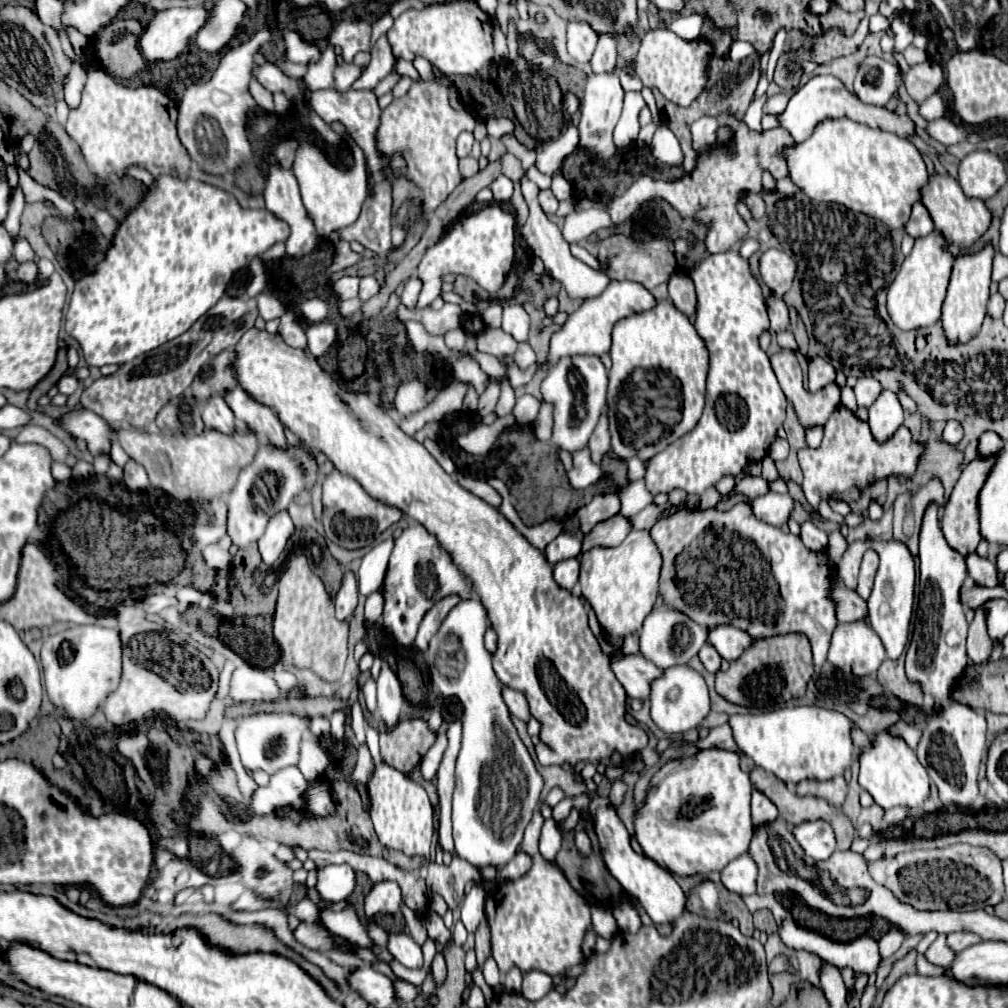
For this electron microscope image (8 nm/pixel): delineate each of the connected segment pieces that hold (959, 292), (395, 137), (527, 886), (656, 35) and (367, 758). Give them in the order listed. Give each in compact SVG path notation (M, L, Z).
M985 246L977 254L965 254L961 258L955 258L947 296L941 308L941 324L943 324L945 340L949 340L949 344L967 344L971 338L975 338L975 334L981 328L985 318L985 306L989 300L993 256L995 256L993 246Z
M437 80L425 82L413 82L411 90L403 96L393 100L383 112L381 112L381 128L377 128L377 152L385 152L385 178L393 180L393 170L389 168L389 160L393 158L393 154L401 152L401 156L405 156L405 172L401 176L405 176L407 180L411 180L419 190L421 190L421 208L423 214L427 216L429 212L433 212L453 190L455 186L463 180L463 176L459 174L457 168L457 156L455 156L455 140L463 130L473 130L477 120L467 109L461 109L459 112L453 110L449 106L449 94L447 88L443 84L439 84Z
M532 818L525 829L521 850L532 859L531 870L521 876L515 882L503 882L501 886L497 886L489 896L487 896L487 904L485 904L485 912L487 912L487 920L489 920L489 928L491 928L491 948L493 948L493 958L497 960L499 970L505 974L511 966L517 966L521 972L529 972L529 970L541 970L547 972L551 976L555 974L565 974L565 976L579 976L585 968L585 958L581 952L581 942L585 936L585 930L591 926L591 912L589 912L589 904L585 902L585 898L575 892L567 878L545 858L541 858L538 850L539 838L541 834L543 821L540 818Z
M669 30L647 32L637 52L637 76L643 86L657 88L665 98L679 106L689 106L703 90L707 82L707 64L711 58L711 46L703 40L683 40Z
M359 746L359 754L357 754L357 764L353 768L353 774L351 774L351 782L357 786L357 784L363 784L367 786L369 778L371 778L371 772L373 772L373 760L371 760L371 754L367 750L367 746Z

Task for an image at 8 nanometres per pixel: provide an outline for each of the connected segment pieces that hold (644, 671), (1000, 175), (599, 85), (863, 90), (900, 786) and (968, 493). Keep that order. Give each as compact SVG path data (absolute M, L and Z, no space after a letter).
M619 650L613 654L611 668L617 680L621 682L621 686L625 688L627 696L639 698L639 700L649 698L651 682L661 676L661 670L653 662L645 660L641 654L623 656Z
M975 150L967 154L957 170L957 182L965 196L987 200L1007 180L1007 170L995 152Z
M591 74L587 78L583 106L581 106L581 120L577 124L579 130L579 148L595 154L601 160L611 160L617 152L613 142L613 128L621 116L623 106L623 88L619 84L617 74Z
M867 56L863 60L863 64L859 66L857 70L857 76L855 76L855 84L853 84L853 92L855 96L863 102L863 104L873 104L873 106L885 106L891 98L893 92L899 90L899 68L883 58L877 58L877 56Z
M887 730L877 736L873 748L863 750L859 770L859 784L875 798L875 802L887 810L893 806L907 806L909 810L921 808L929 798L929 776L919 764L915 752L899 738L893 738Z
M993 458L989 460L973 460L961 474L947 506L945 506L945 512L943 512L943 518L941 518L941 532L947 540L947 544L959 552L961 556L967 556L967 554L973 554L977 544L981 542L981 536L979 536L979 510L977 510L977 494L989 474L993 466Z

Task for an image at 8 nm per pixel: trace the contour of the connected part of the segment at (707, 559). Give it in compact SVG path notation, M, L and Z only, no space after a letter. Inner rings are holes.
M739 502L727 512L721 512L717 508L683 508L667 518L657 520L651 528L651 538L663 558L659 576L659 596L663 598L665 608L683 612L693 622L705 628L733 624L757 640L789 632L803 632L813 646L815 666L821 666L825 662L829 640L837 626L833 602L827 598L831 586L831 568L825 552L811 552L803 546L799 536L787 534L781 528L757 520L747 502ZM733 558L737 560L735 578Z

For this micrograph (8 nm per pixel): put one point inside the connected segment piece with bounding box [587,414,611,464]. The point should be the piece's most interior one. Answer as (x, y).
(599, 444)

